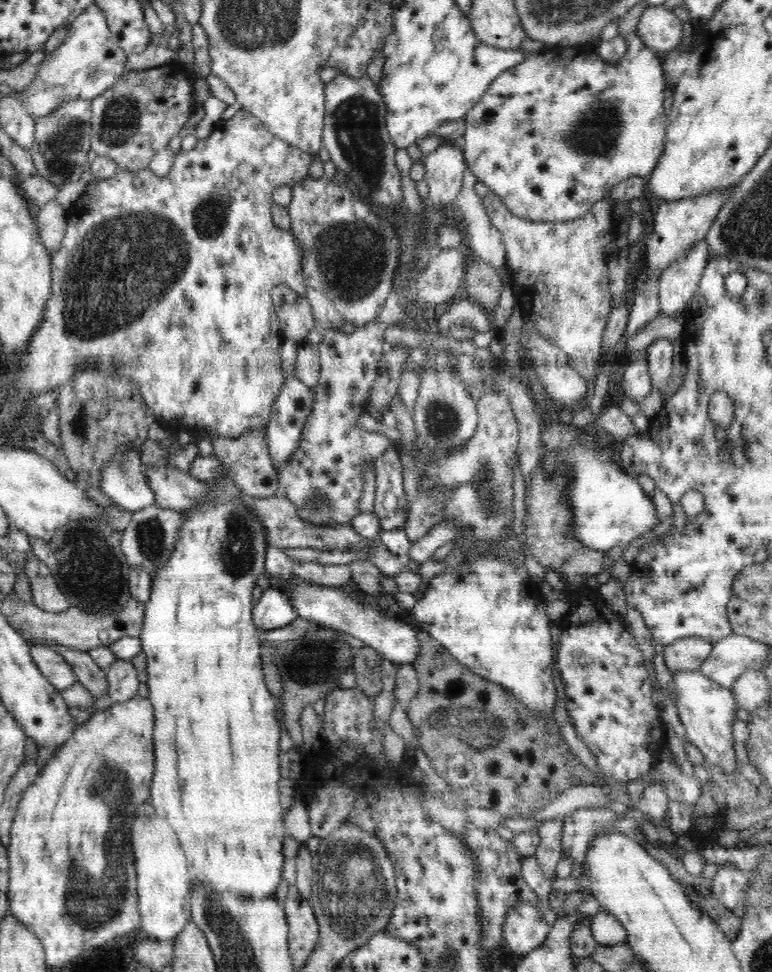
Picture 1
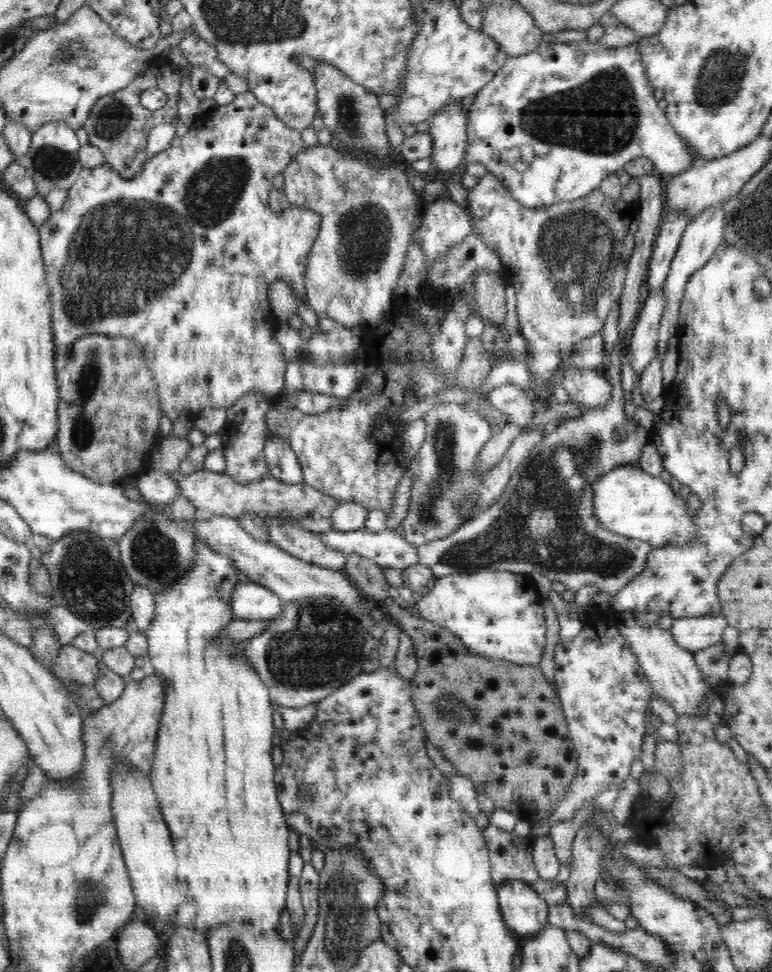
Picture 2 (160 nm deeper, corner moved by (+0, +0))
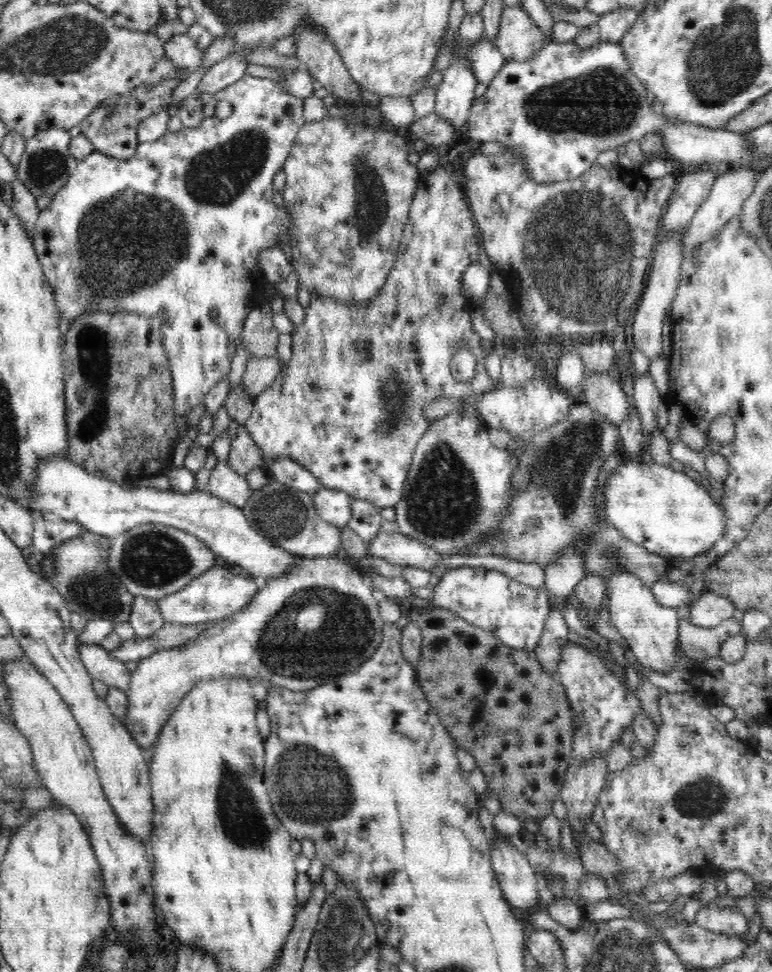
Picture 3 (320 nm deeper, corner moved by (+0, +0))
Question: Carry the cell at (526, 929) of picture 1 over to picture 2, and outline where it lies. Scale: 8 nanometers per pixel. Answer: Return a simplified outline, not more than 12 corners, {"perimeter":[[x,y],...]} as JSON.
{"perimeter":[[500,883],[497,899],[510,932],[534,937],[549,904],[528,883]]}

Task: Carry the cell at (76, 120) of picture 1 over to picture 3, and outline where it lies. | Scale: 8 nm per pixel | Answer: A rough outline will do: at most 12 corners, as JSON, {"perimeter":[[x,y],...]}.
{"perimeter":[[68,130],[26,139],[17,177],[35,198],[53,197],[78,164]]}

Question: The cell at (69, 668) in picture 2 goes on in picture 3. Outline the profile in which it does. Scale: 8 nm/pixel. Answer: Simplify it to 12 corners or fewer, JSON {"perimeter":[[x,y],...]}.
{"perimeter":[[101,645],[78,652],[93,680],[128,692],[131,673]]}

